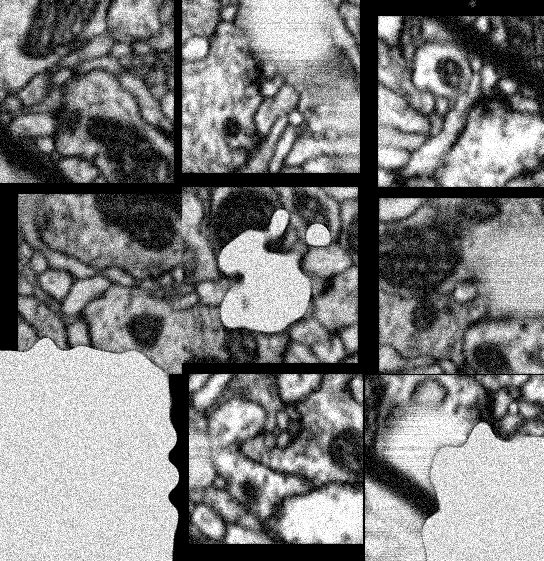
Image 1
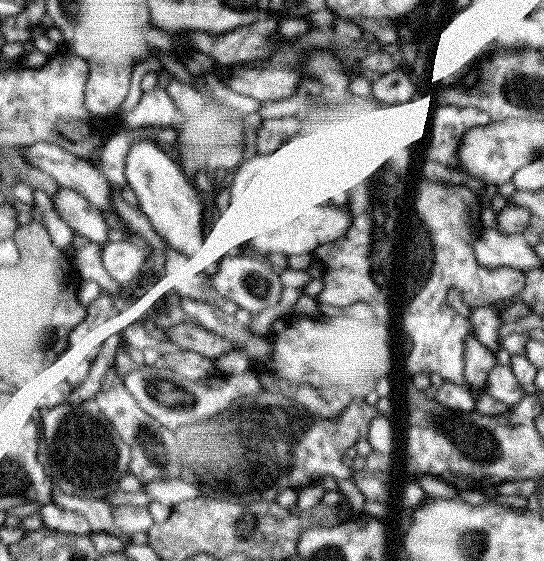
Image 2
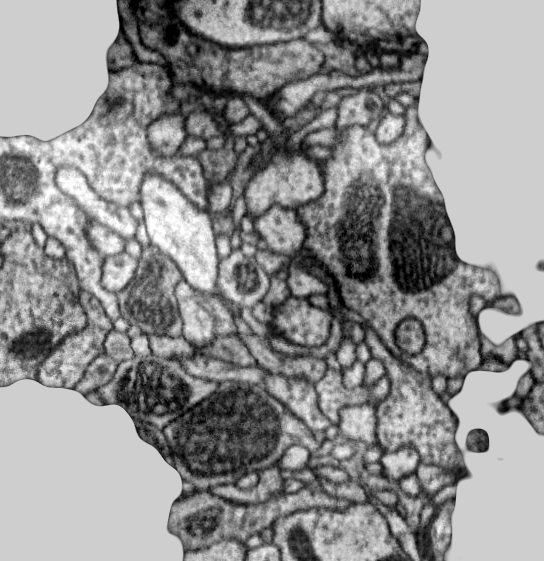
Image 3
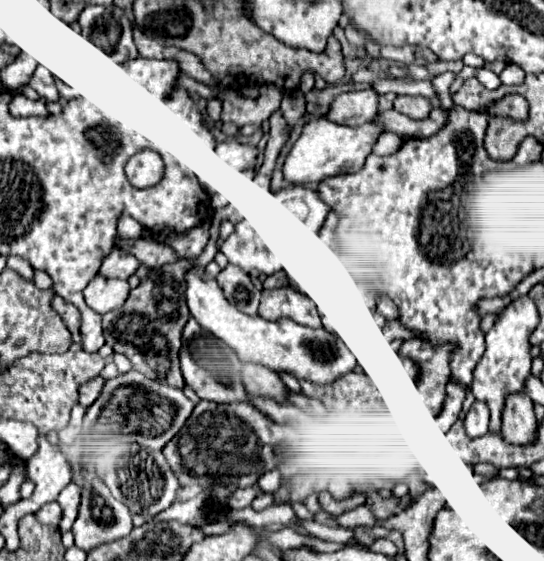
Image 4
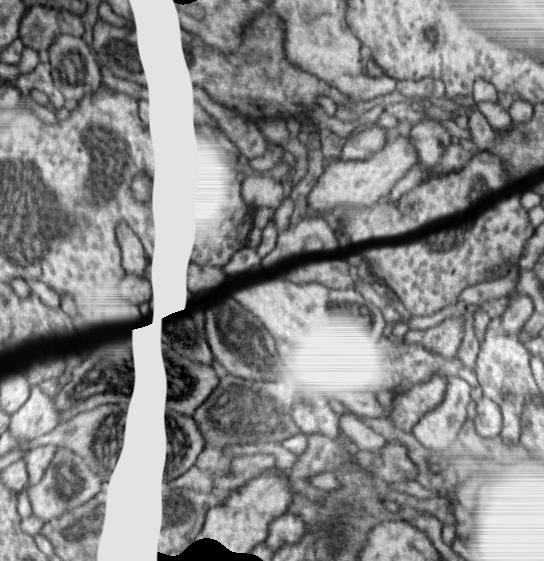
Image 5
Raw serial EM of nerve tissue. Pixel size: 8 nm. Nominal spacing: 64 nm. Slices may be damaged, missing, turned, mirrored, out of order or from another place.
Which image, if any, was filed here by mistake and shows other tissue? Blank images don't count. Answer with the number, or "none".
none

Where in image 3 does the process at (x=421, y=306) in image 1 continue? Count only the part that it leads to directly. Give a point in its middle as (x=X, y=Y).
(x=202, y=519)

